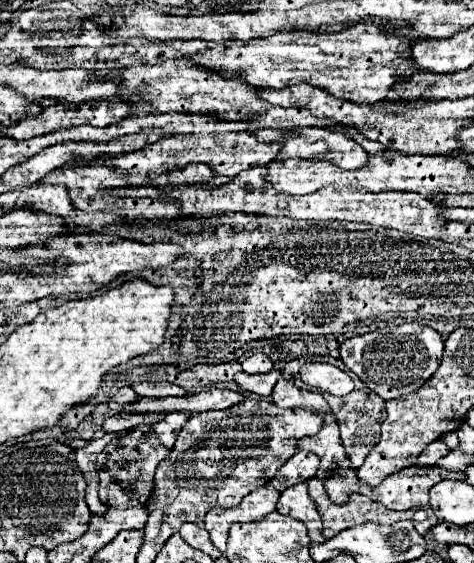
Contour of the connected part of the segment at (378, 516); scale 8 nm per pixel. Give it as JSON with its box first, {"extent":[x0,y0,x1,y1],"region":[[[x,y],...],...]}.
{"extent":[307,477,415,537],"region":[[[313,477],[307,483],[309,483],[309,493],[315,499],[319,513],[323,517],[323,535],[325,537],[335,537],[343,529],[351,529],[351,527],[367,523],[367,521],[393,525],[403,519],[413,521],[413,515],[415,515],[415,509],[389,511],[381,503],[375,503],[359,493],[351,493],[345,505],[335,505],[335,503],[331,503],[329,495],[325,495],[323,481]]]}

